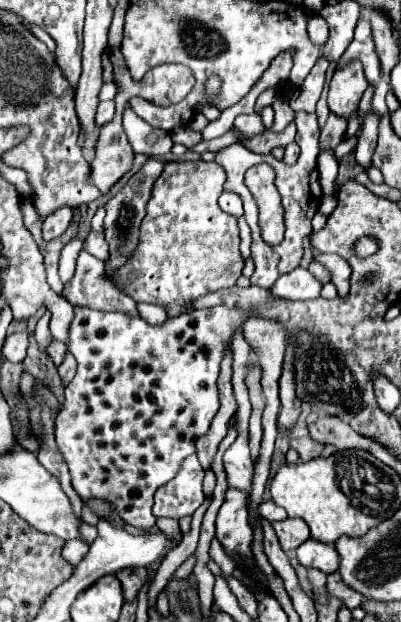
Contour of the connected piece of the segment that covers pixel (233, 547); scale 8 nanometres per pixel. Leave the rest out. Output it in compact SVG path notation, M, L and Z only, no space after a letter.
M229 487L227 489L227 495L225 495L225 503L219 509L219 515L217 515L217 537L219 537L221 545L225 547L225 551L229 555L251 555L253 529L249 525L247 503L249 503L249 495L245 491L239 491L235 487Z

